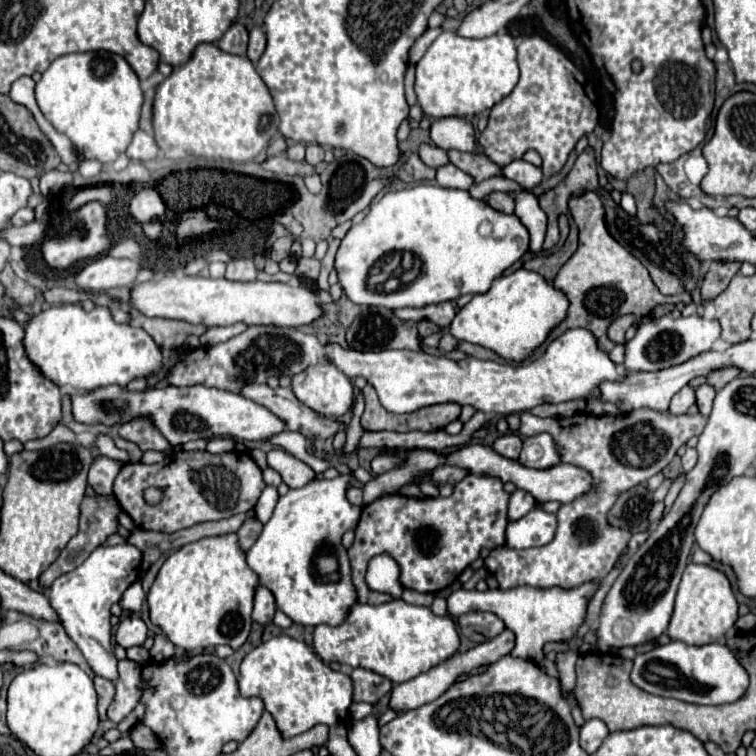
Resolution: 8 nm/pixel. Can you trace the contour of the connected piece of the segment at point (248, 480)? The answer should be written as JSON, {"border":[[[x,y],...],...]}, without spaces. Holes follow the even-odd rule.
{"border":[[[191,452],[191,458],[183,454],[167,456],[163,462],[147,466],[141,462],[129,462],[115,478],[115,498],[123,512],[127,512],[135,526],[153,532],[177,532],[191,528],[199,522],[223,520],[235,514],[243,514],[255,508],[265,482],[255,460],[245,452],[227,452],[221,456],[209,452]],[[147,488],[159,488],[163,498],[159,504],[147,504],[143,492]]]}

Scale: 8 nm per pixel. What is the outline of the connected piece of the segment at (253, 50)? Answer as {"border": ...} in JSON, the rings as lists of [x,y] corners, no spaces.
{"border":[[[255,26],[255,28],[249,32],[249,50],[247,50],[247,56],[249,56],[249,60],[251,60],[253,64],[257,64],[263,52],[265,52],[265,32]]]}

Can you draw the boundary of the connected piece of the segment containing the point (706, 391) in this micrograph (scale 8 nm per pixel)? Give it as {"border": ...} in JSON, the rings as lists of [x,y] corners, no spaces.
{"border":[[[703,384],[703,386],[697,388],[697,408],[699,408],[701,416],[705,416],[705,418],[709,416],[709,412],[711,412],[711,404],[713,404],[713,398],[715,398],[715,390],[713,390],[711,386]]]}

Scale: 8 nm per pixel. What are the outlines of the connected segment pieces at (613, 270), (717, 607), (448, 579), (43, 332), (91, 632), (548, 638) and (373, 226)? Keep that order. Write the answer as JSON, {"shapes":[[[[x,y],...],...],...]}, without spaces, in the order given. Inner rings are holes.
{"shapes":[[[[583,192],[569,198],[569,212],[579,226],[579,248],[577,252],[561,266],[553,284],[563,290],[571,302],[569,316],[561,322],[559,328],[553,330],[551,336],[561,336],[569,328],[585,328],[595,338],[603,352],[609,352],[615,344],[607,338],[609,324],[623,314],[649,314],[657,304],[679,304],[691,302],[687,292],[677,296],[663,296],[655,282],[651,280],[647,268],[627,252],[607,230],[605,226],[605,208],[595,192]]],[[[691,562],[691,564],[687,564],[681,584],[679,584],[675,612],[671,616],[667,634],[671,640],[681,640],[681,642],[693,644],[693,646],[705,646],[705,644],[717,642],[725,636],[725,632],[739,618],[737,608],[739,606],[737,606],[737,600],[733,596],[727,576],[707,564]]],[[[465,476],[453,490],[449,498],[429,498],[429,500],[415,500],[407,496],[383,496],[373,504],[363,508],[361,520],[355,528],[355,542],[349,548],[349,560],[353,570],[353,584],[357,588],[357,598],[363,604],[382,604],[392,600],[389,594],[373,592],[365,582],[365,572],[369,560],[379,554],[389,554],[397,560],[401,568],[399,582],[403,588],[411,588],[417,592],[439,592],[451,586],[457,576],[479,556],[481,548],[497,548],[505,542],[505,522],[507,522],[507,502],[509,494],[503,490],[503,482],[499,478],[489,476]]],[[[61,304],[35,314],[23,338],[29,360],[59,388],[89,392],[99,386],[127,386],[133,378],[149,376],[161,366],[161,350],[143,328],[117,324],[107,308],[95,306],[89,314],[81,304]]],[[[119,544],[119,546],[105,546],[95,548],[89,558],[77,566],[73,572],[59,576],[51,584],[51,606],[59,614],[63,628],[71,636],[71,640],[79,646],[85,660],[93,668],[93,672],[101,678],[117,682],[117,658],[111,646],[111,606],[123,596],[123,592],[139,580],[143,552],[133,544]]],[[[585,582],[575,588],[533,588],[533,586],[517,586],[509,590],[485,590],[485,592],[475,592],[475,590],[455,590],[447,598],[447,610],[449,616],[457,618],[467,612],[493,612],[497,614],[503,622],[505,628],[515,634],[515,648],[511,656],[525,658],[531,662],[541,662],[545,658],[543,646],[547,642],[561,642],[561,640],[571,640],[579,626],[585,622],[587,616],[587,602],[591,594],[597,590],[597,582]]],[[[433,180],[419,183],[419,186],[403,188],[397,192],[387,192],[381,200],[371,204],[369,214],[361,224],[353,224],[345,238],[341,240],[341,246],[337,250],[335,258],[335,270],[339,276],[339,284],[343,286],[343,292],[347,298],[355,304],[367,304],[367,306],[385,306],[385,308],[405,308],[405,306],[427,306],[437,304],[445,300],[457,300],[463,294],[479,294],[487,292],[491,282],[501,276],[511,264],[515,264],[529,248],[529,232],[513,214],[501,214],[487,206],[483,200],[471,198],[465,190],[447,190],[437,186]],[[487,222],[491,224],[491,232],[487,236],[481,234],[479,226]],[[385,252],[413,252],[421,260],[421,272],[411,282],[405,284],[405,288],[399,288],[397,292],[383,294],[383,292],[371,292],[367,290],[367,272],[379,260],[385,256]]]]}

